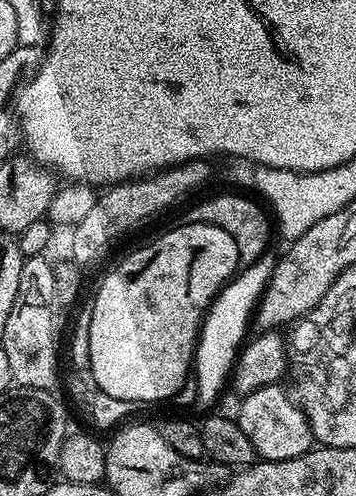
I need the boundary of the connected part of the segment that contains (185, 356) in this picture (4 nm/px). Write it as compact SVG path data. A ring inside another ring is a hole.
M187 221L182 223L176 229L171 229L168 233L160 235L156 241L151 241L148 245L143 245L140 249L135 249L116 269L111 269L103 277L103 282L99 285L99 290L95 293L95 302L89 306L91 322L89 323L89 363L90 371L97 381L97 386L102 391L116 399L127 400L130 403L137 401L163 401L166 397L171 397L183 384L188 384L189 374L193 369L195 360L196 341L199 340L199 331L197 327L202 325L205 314L205 307L209 306L215 299L220 290L233 277L240 268L239 256L237 255L237 243L233 243L233 235L216 225L210 225L204 221Z

